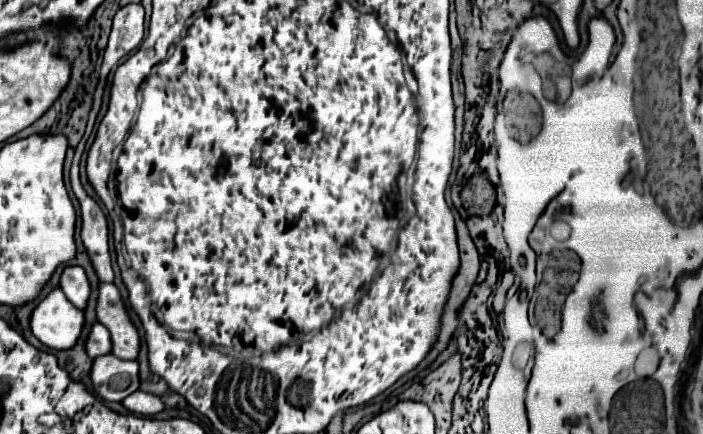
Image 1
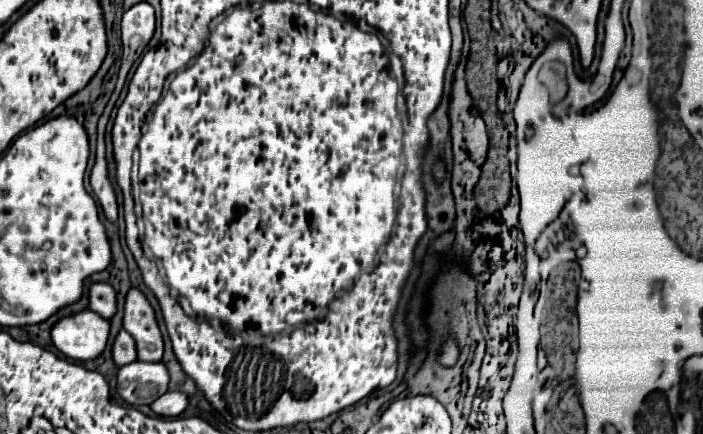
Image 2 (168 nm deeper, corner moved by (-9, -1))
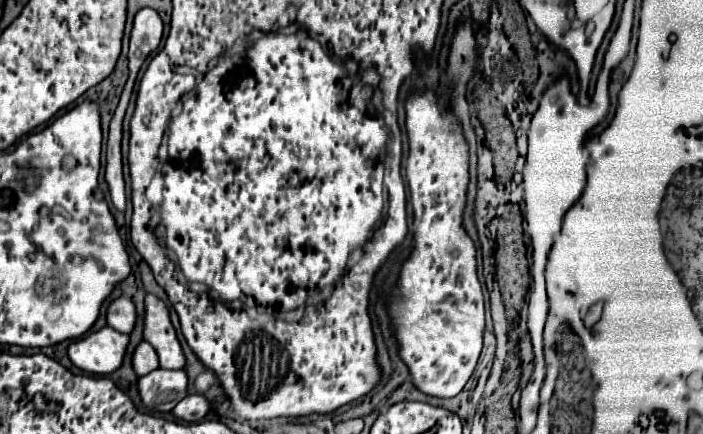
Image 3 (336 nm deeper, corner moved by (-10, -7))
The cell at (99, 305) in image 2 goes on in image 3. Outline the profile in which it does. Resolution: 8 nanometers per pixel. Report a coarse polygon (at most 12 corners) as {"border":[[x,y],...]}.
{"border":[[126,296],[108,308],[108,326],[130,334],[136,326],[134,302]]}

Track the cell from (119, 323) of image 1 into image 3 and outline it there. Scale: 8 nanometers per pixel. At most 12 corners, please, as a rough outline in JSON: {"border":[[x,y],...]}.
{"border":[[146,296],[144,340],[160,368],[182,370],[186,356],[170,312]]}

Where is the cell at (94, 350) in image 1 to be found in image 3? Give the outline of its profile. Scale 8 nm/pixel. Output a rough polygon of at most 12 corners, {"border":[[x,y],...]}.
{"border":[[148,342],[136,348],[132,362],[138,376],[160,368],[156,350]]}

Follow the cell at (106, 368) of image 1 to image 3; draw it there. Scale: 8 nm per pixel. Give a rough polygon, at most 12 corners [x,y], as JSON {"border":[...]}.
{"border":[[186,370],[138,380],[142,402],[170,412],[188,396]]}

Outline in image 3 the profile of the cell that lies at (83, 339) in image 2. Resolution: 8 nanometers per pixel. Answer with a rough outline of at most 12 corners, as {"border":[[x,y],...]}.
{"border":[[106,326],[68,348],[84,372],[122,366],[128,334]]}

